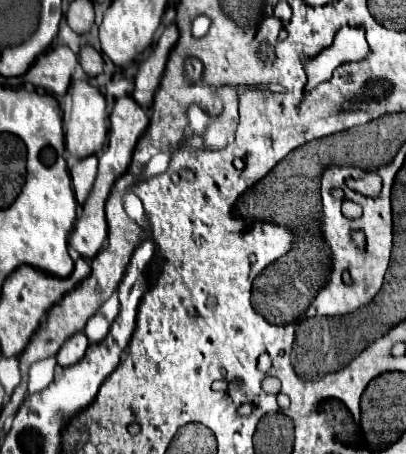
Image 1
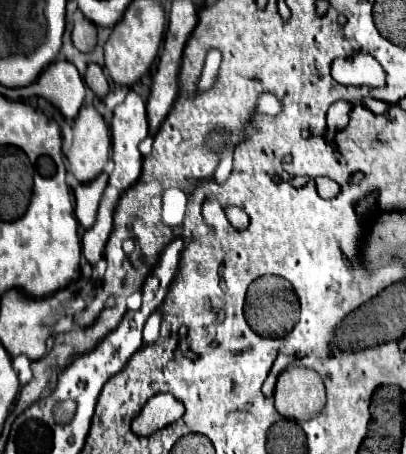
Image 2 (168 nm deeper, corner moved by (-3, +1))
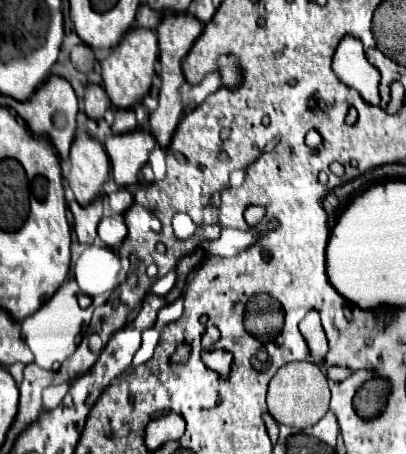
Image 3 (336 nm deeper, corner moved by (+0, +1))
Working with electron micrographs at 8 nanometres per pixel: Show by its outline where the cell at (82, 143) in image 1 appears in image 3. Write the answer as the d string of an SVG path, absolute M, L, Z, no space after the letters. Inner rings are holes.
M88 132L76 134L70 148L68 172L68 186L72 188L76 200L82 206L90 204L102 192L102 184L108 180L108 174L110 160L102 142L92 138Z

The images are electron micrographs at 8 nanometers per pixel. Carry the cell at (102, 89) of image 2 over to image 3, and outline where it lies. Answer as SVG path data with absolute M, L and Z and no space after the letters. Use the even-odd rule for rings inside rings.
M88 84L86 92L84 92L84 112L90 118L100 120L108 106L110 106L110 100L108 100L104 88L98 84Z

